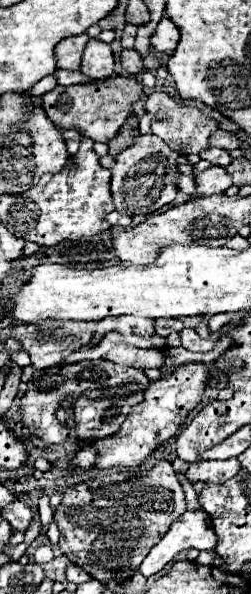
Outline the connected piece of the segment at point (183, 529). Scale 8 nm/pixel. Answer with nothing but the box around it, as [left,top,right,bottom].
[139,509,217,577]

